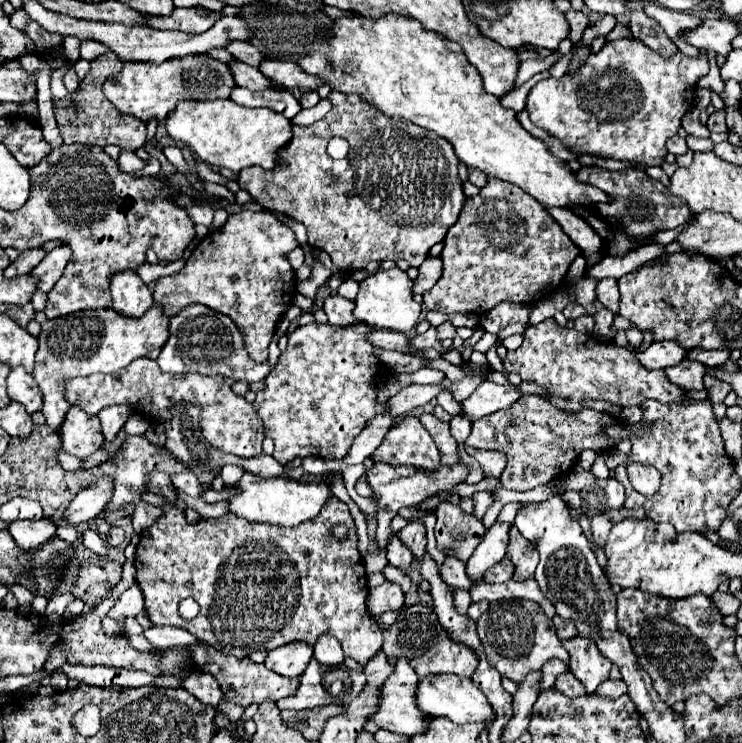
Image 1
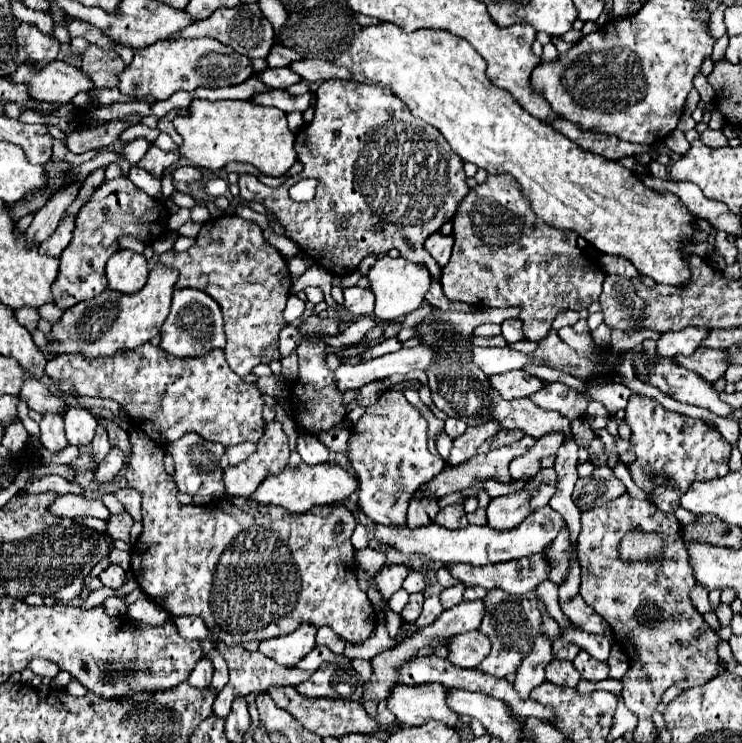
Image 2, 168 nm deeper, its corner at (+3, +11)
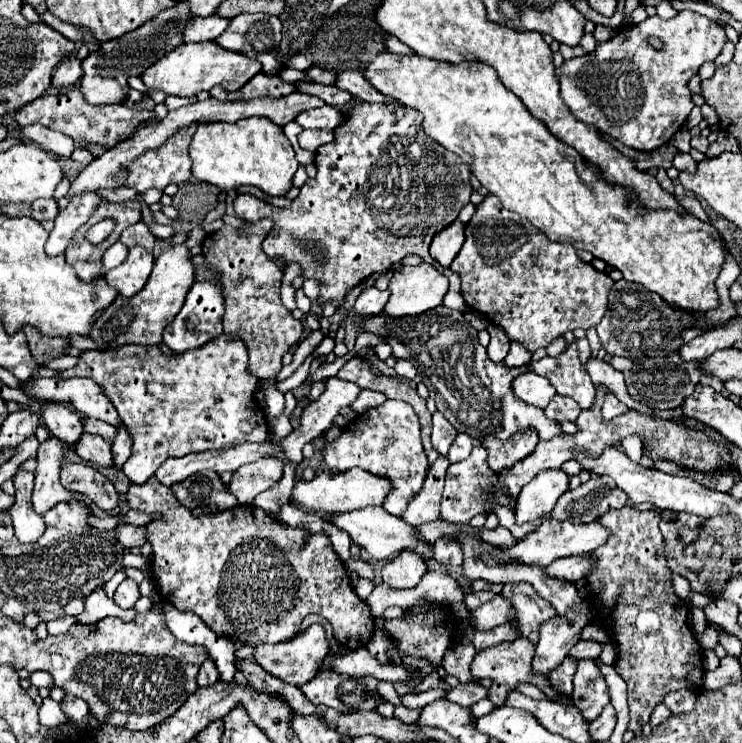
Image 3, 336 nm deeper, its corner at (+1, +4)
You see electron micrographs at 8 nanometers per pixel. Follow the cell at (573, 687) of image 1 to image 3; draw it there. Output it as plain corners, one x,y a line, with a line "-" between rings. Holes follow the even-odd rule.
566,658
556,670
552,670
552,672
548,674
550,686
552,686
556,692
560,692
560,694
570,696
570,694
572,694
572,676
574,676
574,672
576,672
576,660

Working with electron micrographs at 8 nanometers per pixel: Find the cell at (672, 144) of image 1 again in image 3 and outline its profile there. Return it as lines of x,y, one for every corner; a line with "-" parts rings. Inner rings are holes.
680,152
680,154
674,156
674,168
678,168
678,170
686,170
686,172
692,174
692,172
696,170
696,160
694,160
690,154

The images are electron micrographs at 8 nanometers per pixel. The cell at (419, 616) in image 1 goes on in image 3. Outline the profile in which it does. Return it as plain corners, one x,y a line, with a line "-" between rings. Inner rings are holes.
518,638
518,640
514,640
514,642
502,642
502,644
496,644
496,646
478,650
476,656
474,656
474,660
472,660
472,664
470,664
470,672
472,672
472,676
484,676
484,678
490,678
490,680
492,680
488,698
495,707
504,705
504,698
506,698
508,690
512,690
516,682
536,684
540,690
546,692
548,698
556,698
558,694
550,688
548,678
546,678
546,676
534,676
534,674
530,672
532,656
534,656
534,644
530,644
530,642
524,640
524,638

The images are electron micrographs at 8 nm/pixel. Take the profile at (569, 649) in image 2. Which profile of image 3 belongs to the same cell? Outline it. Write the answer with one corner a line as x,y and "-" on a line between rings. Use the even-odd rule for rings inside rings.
588,640
588,642
578,642
578,644
574,644
574,646
570,648
570,654
568,654
568,656
574,658
574,660
582,660
582,658
596,660
598,654
600,654
600,650
602,650
602,644

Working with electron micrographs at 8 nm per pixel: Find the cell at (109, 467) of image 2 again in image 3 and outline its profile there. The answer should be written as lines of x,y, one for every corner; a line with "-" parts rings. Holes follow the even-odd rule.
120,426
118,428
118,436
112,442
112,460
114,460
114,468
116,470
122,470
124,462
130,456
130,448
132,448
132,438
130,438
128,430
124,426

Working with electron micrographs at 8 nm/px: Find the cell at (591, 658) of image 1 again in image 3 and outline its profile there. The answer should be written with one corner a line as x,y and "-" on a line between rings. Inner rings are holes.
578,660
572,700
586,720
594,720
596,716
600,716
600,710
610,702
604,676
600,674
600,668
596,662

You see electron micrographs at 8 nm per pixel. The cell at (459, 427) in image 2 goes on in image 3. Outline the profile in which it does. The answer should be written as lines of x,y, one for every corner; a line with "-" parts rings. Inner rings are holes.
458,434
458,436
456,436
456,440
454,440
454,442
452,442
452,446
450,446
448,460
450,460
450,462
464,460
464,458
468,458
470,450
472,450
472,438
470,438
468,434

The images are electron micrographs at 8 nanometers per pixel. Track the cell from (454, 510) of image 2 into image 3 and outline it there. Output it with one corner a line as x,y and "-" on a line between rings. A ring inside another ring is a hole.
444,536
436,542
436,552
434,552
434,560
440,564
452,564
452,566
460,566
462,564
462,552
460,552
460,544
456,544
456,540

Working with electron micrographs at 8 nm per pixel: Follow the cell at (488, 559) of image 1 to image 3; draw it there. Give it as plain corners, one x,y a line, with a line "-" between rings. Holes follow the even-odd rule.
562,470
540,472
530,484
522,488
516,498
514,516
518,524
534,522
556,506
556,500
568,490
568,476

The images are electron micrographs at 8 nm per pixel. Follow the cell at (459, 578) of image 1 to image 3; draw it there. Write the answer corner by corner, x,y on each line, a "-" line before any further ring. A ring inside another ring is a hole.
582,554
582,556
568,556
568,558
554,560
544,570
548,572
548,576
556,576
556,578
568,580
568,582
578,582
588,576
590,566
592,566
590,556

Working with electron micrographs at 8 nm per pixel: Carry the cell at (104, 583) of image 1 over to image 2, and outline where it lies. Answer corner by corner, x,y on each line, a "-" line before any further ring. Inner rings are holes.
110,565
106,571
100,573
100,579
106,587
112,587
112,589
120,589
124,585
124,579
126,579
126,573
120,565

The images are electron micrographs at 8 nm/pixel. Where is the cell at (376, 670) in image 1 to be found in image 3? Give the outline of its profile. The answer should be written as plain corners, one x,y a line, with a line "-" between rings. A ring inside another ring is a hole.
496,596
494,600
482,604
478,610
472,612
472,626
476,630
492,630
508,620
510,602
504,596

